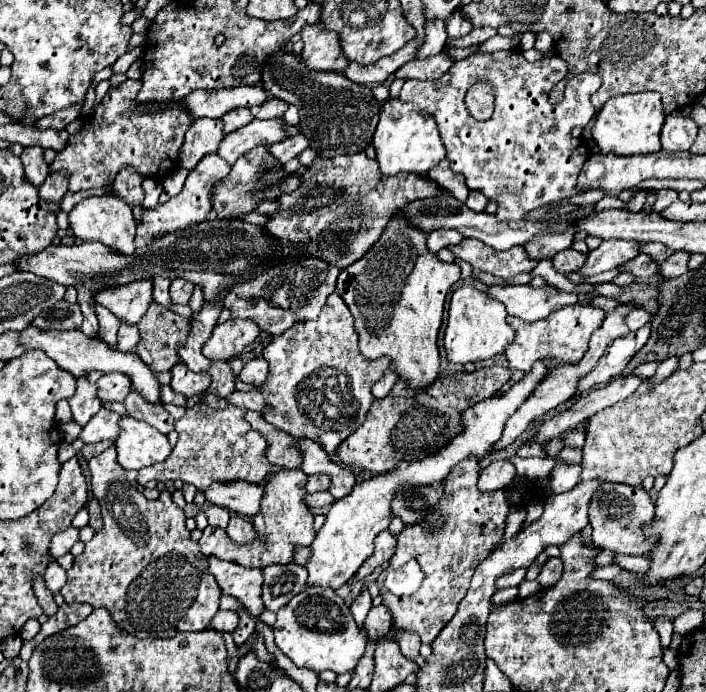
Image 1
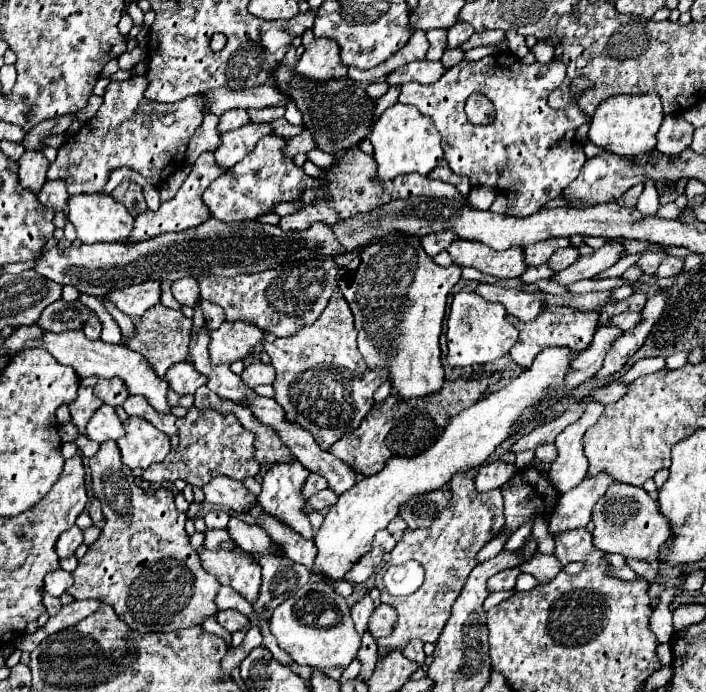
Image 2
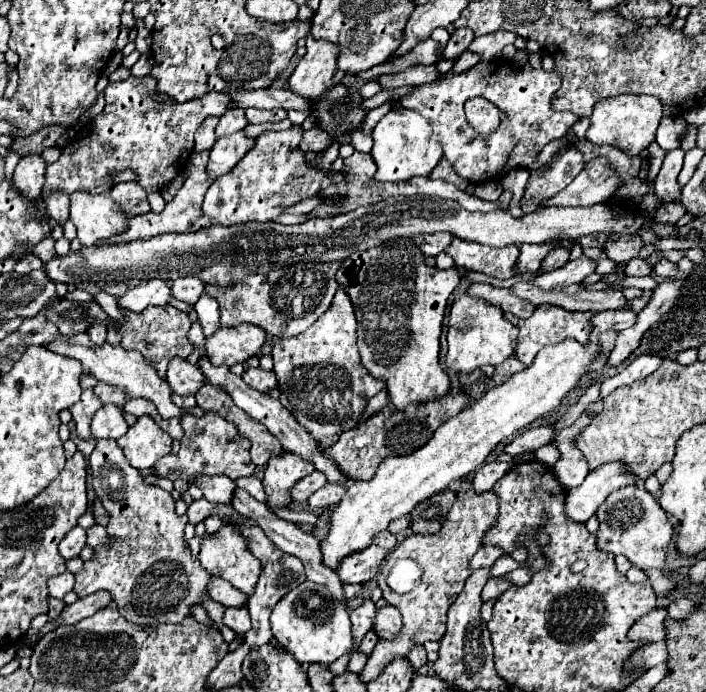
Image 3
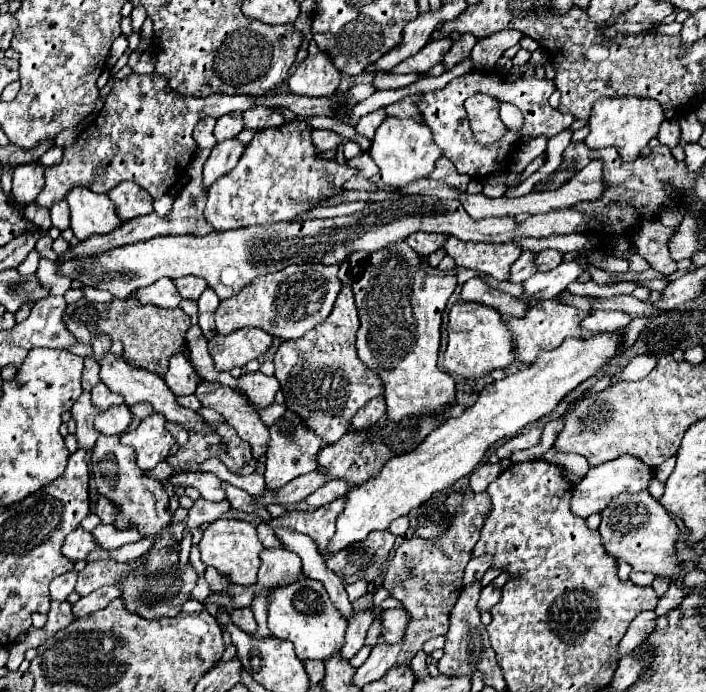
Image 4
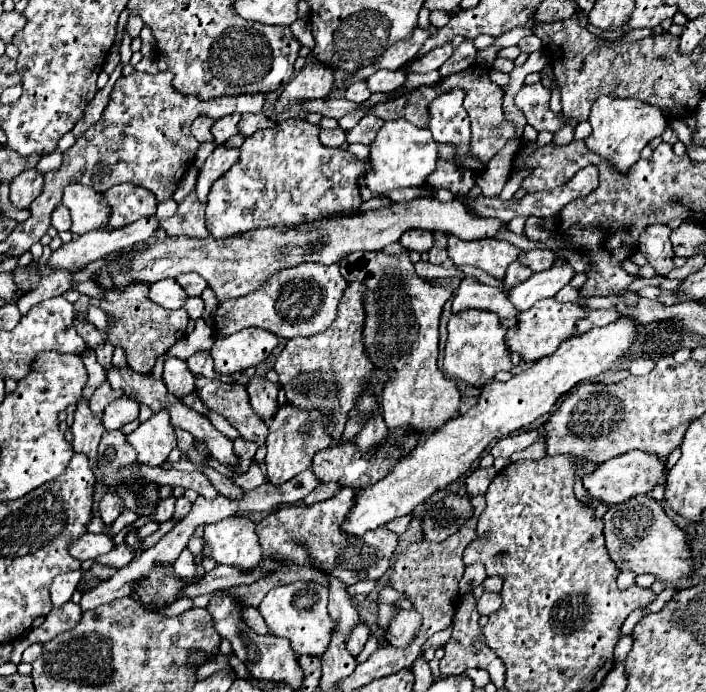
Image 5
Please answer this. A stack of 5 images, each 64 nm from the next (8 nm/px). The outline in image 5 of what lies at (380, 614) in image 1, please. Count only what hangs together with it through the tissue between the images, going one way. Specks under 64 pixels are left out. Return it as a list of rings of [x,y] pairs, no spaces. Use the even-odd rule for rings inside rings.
[[[400,610],[398,616],[390,622],[386,630],[386,638],[390,646],[408,648],[410,642],[420,632],[420,628],[422,628],[422,616],[416,610]]]

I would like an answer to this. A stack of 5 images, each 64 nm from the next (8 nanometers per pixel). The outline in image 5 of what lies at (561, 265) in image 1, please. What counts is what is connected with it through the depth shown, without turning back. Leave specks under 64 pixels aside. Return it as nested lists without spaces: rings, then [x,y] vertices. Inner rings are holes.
[[[522,250],[518,254],[518,262],[528,266],[532,272],[542,272],[542,270],[548,270],[554,262],[554,252],[552,250]]]

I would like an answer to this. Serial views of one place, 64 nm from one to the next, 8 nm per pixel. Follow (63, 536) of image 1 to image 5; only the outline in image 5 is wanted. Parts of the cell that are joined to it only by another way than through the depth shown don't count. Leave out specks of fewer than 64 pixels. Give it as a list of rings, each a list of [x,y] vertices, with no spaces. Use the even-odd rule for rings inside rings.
[[[86,534],[82,536],[82,540],[76,540],[70,548],[70,554],[78,560],[88,560],[88,558],[96,558],[102,556],[106,552],[110,552],[114,548],[114,542],[106,536],[106,534]]]

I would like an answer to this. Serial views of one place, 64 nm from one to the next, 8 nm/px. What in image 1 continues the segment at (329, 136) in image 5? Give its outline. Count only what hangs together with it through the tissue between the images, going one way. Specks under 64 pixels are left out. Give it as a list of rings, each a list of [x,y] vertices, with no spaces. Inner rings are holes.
[[[296,134],[292,138],[286,138],[286,140],[270,146],[270,152],[274,152],[274,156],[278,156],[278,160],[282,160],[282,164],[286,164],[290,158],[298,156],[306,148],[308,148],[308,138],[304,134]]]

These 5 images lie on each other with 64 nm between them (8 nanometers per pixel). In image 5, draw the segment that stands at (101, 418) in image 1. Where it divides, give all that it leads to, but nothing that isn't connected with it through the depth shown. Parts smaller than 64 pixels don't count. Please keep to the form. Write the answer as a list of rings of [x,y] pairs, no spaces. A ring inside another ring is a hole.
[[[122,394],[118,400],[110,402],[102,414],[102,424],[106,430],[118,430],[124,424],[132,422],[138,418],[140,404],[136,398]]]

